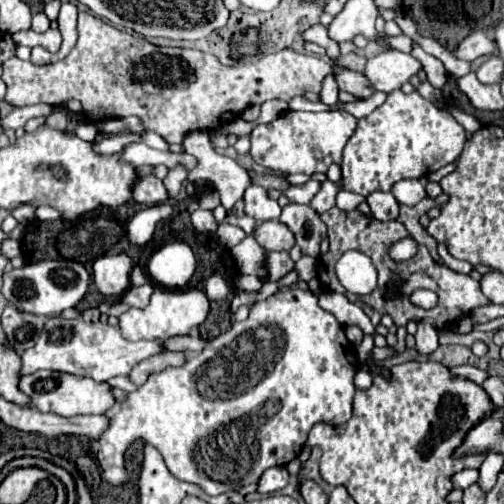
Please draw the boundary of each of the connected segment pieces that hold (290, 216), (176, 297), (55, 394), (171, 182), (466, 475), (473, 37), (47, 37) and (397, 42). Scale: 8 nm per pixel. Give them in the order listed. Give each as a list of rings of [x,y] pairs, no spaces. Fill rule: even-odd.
[[[288,203],[282,209],[280,221],[294,233],[296,245],[302,249],[304,255],[320,255],[320,243],[326,237],[326,225],[310,205]]]
[[[159,287],[152,293],[150,303],[144,309],[128,309],[120,315],[120,329],[122,335],[130,341],[140,339],[168,339],[174,335],[186,335],[194,327],[200,327],[210,311],[210,301],[204,291],[197,288],[166,289]]]
[[[36,371],[32,375],[24,375],[20,379],[20,389],[28,393],[32,401],[36,401],[36,405],[32,405],[34,409],[40,409],[42,413],[56,413],[62,417],[104,415],[116,403],[110,383],[96,383],[92,377],[76,377],[58,371]]]
[[[176,165],[176,167],[172,167],[172,169],[170,169],[168,177],[164,179],[164,183],[166,183],[166,187],[168,187],[170,197],[174,197],[174,195],[180,191],[180,185],[184,183],[184,179],[186,179],[186,177],[188,177],[188,169],[186,169],[184,165]]]
[[[464,469],[464,471],[456,473],[456,477],[452,477],[452,481],[454,481],[456,487],[466,489],[466,487],[470,487],[472,483],[478,481],[478,471],[476,471],[476,469]]]
[[[480,29],[472,31],[454,51],[454,55],[462,61],[474,61],[482,55],[494,55],[494,53],[496,53],[494,41]]]
[[[48,29],[44,33],[36,33],[36,43],[46,47],[48,51],[56,53],[60,49],[60,43],[62,43],[62,35],[60,35],[60,29]]]
[[[400,35],[400,37],[388,39],[388,41],[390,41],[390,45],[392,45],[394,49],[398,49],[398,51],[404,51],[404,53],[410,53],[410,51],[412,51],[412,45],[414,45],[412,37],[408,37],[408,35]]]

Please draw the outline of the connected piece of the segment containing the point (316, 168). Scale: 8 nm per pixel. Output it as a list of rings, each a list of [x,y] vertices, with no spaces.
[[[288,111],[268,125],[256,125],[252,135],[250,155],[258,165],[276,173],[326,173],[330,163],[340,163],[344,145],[356,131],[356,117],[348,111]]]

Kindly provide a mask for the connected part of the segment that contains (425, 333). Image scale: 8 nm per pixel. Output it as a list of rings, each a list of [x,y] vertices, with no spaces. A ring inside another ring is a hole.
[[[424,321],[418,323],[418,331],[414,337],[416,337],[416,349],[424,355],[432,353],[438,347],[438,331]]]

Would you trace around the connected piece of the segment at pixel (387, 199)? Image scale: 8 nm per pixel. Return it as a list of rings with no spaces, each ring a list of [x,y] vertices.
[[[370,193],[366,197],[366,203],[370,205],[374,219],[378,221],[392,221],[398,217],[398,201],[392,193]]]

